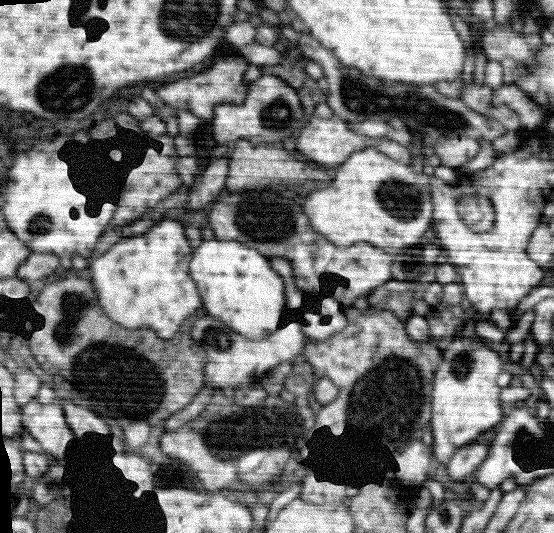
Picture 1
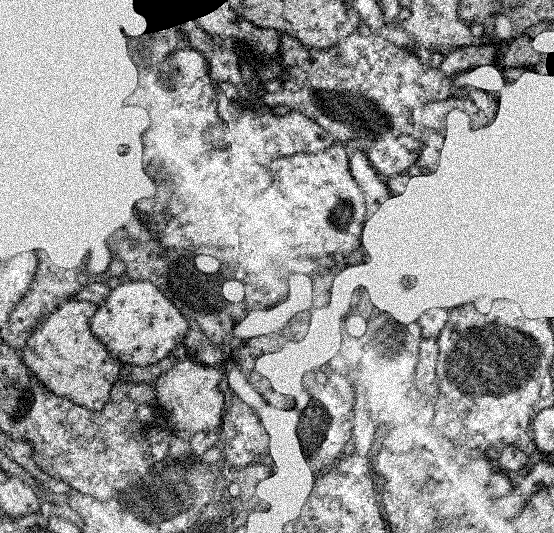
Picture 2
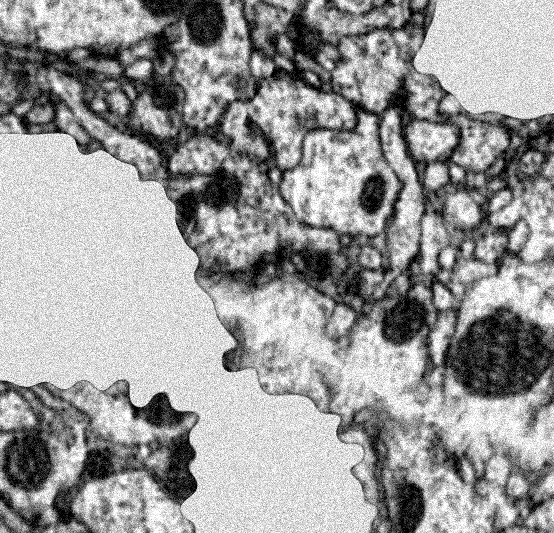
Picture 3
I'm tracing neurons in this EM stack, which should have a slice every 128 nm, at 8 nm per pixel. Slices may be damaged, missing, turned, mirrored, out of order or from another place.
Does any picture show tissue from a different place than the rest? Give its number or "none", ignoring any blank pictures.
none

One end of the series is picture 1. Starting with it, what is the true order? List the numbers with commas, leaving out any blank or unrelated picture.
1, 2, 3

